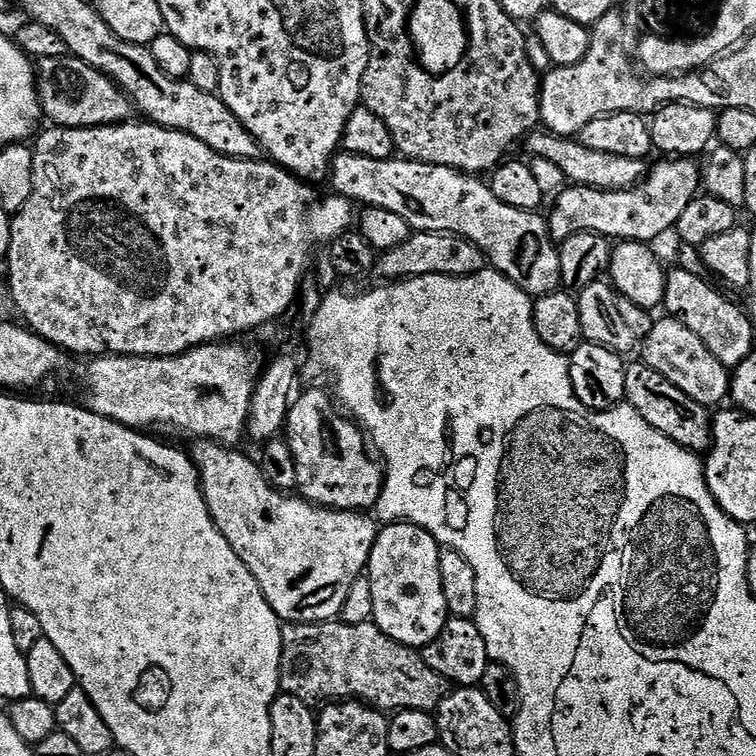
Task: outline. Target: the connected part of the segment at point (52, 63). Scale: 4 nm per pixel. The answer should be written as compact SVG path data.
M46 57L38 64L36 93L40 96L40 111L58 128L101 128L111 124L127 124L133 119L134 105L121 88L106 74L94 70L75 58Z

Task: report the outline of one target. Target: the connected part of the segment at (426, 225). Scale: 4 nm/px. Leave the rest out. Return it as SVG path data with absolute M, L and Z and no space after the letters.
M349 152L337 155L333 159L330 165L331 172L331 191L335 195L344 196L360 206L381 208L399 214L402 218L406 218L409 229L413 233L442 232L446 236L461 236L474 242L474 246L478 246L485 261L495 271L501 272L510 282L520 287L527 296L533 298L545 296L561 287L560 250L557 241L553 240L548 232L547 219L539 211L527 212L526 210L514 210L514 206L506 206L506 202L494 198L491 187L485 181L484 184L480 181L483 179L460 172L456 168L424 164L420 160L407 158L379 160L355 156Z

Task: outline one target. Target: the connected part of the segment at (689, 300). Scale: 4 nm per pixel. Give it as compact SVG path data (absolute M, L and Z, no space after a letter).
M678 266L673 267L664 277L663 311L671 319L682 322L686 330L694 330L702 342L706 342L706 350L718 358L725 368L735 370L743 360L754 351L752 344L752 324L747 311L736 304L731 304L716 288L711 288L708 280L698 278L698 274L689 274Z

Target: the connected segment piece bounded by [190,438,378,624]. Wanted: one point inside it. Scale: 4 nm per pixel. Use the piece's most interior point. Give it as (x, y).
(305, 557)

